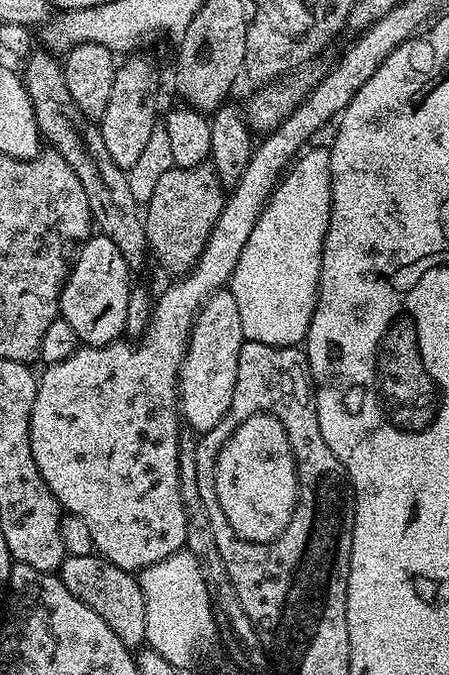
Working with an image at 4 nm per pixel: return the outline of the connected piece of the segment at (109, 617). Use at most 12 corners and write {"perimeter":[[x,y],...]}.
{"perimeter":[[65,555],[60,580],[127,648],[143,645],[139,579],[103,556]]}

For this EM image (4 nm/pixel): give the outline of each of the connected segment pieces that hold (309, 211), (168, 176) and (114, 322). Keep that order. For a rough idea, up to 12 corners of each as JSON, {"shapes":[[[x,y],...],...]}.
{"shapes":[[[297,155],[232,271],[245,340],[303,345],[332,205]],[[211,163],[172,167],[143,209],[151,255],[196,265],[226,190]],[[110,238],[80,245],[60,316],[84,346],[125,331],[130,269]]]}

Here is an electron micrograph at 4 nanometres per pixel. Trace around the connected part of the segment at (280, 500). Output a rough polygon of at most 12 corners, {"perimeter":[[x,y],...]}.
{"perimeter":[[270,418],[225,432],[210,490],[233,539],[286,524],[290,448]]}

